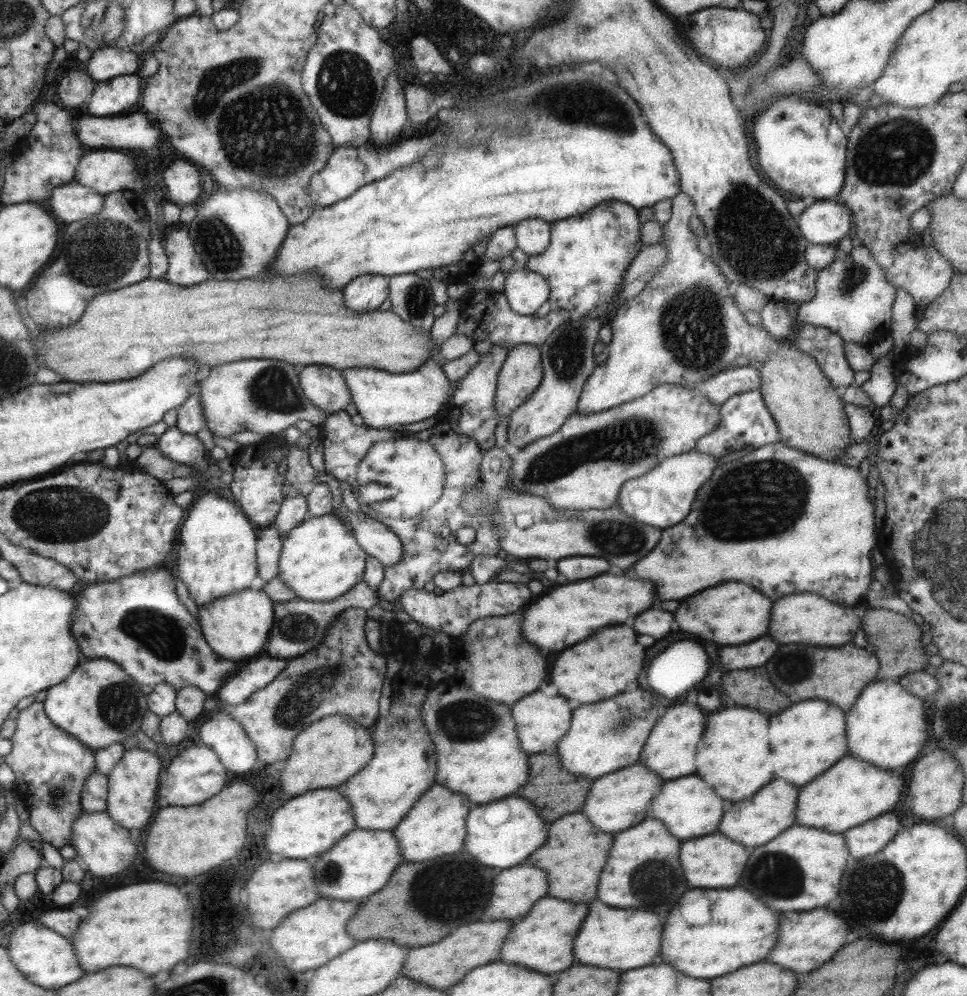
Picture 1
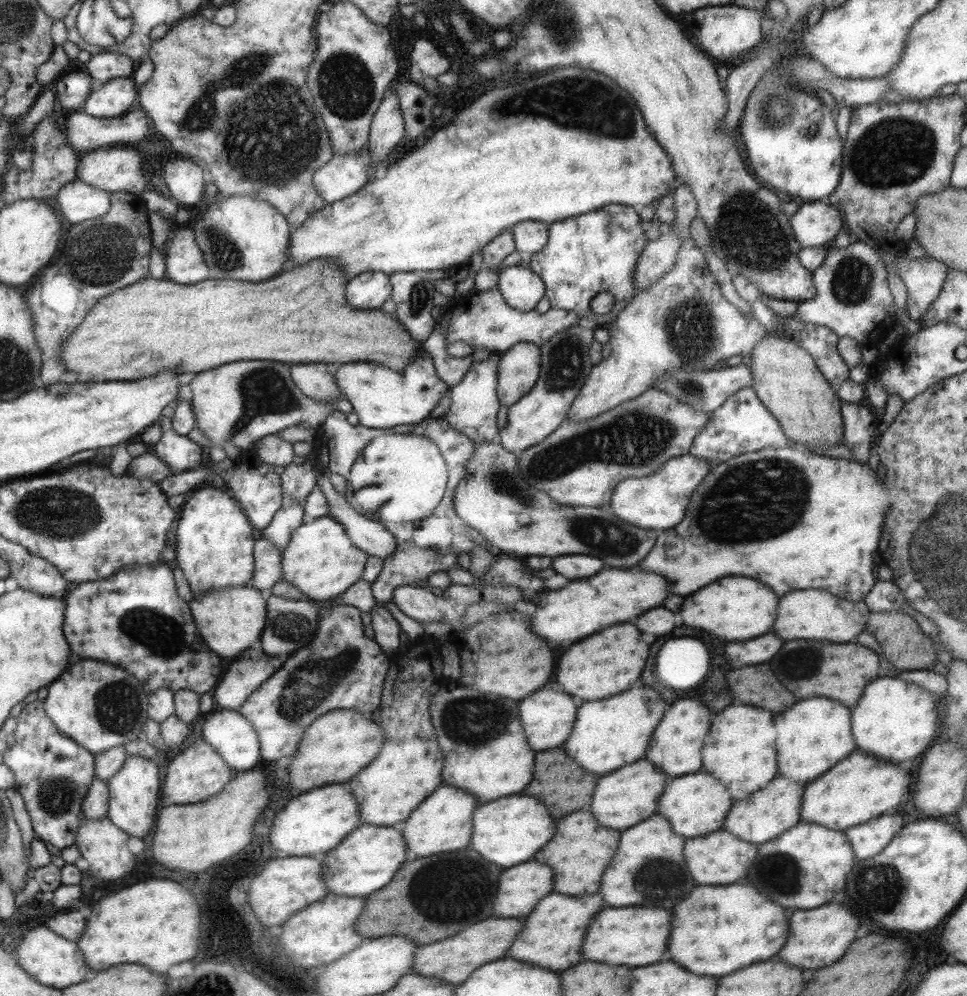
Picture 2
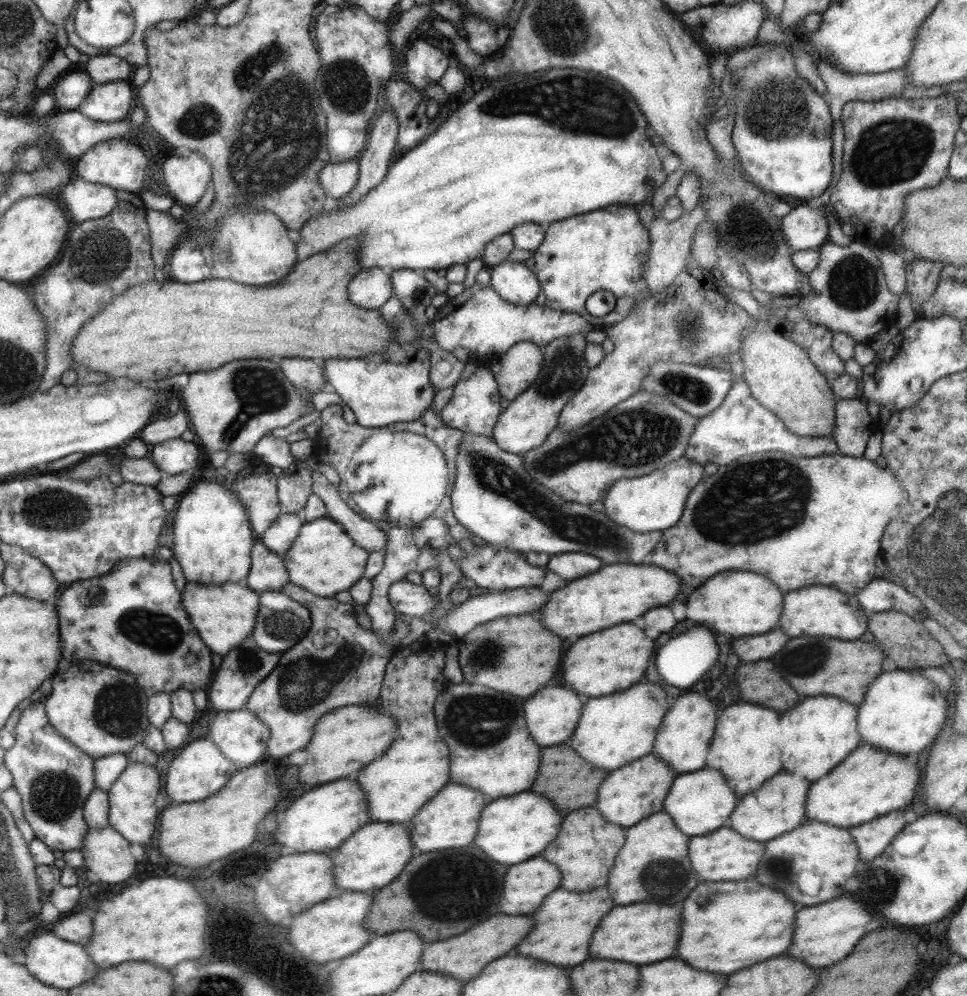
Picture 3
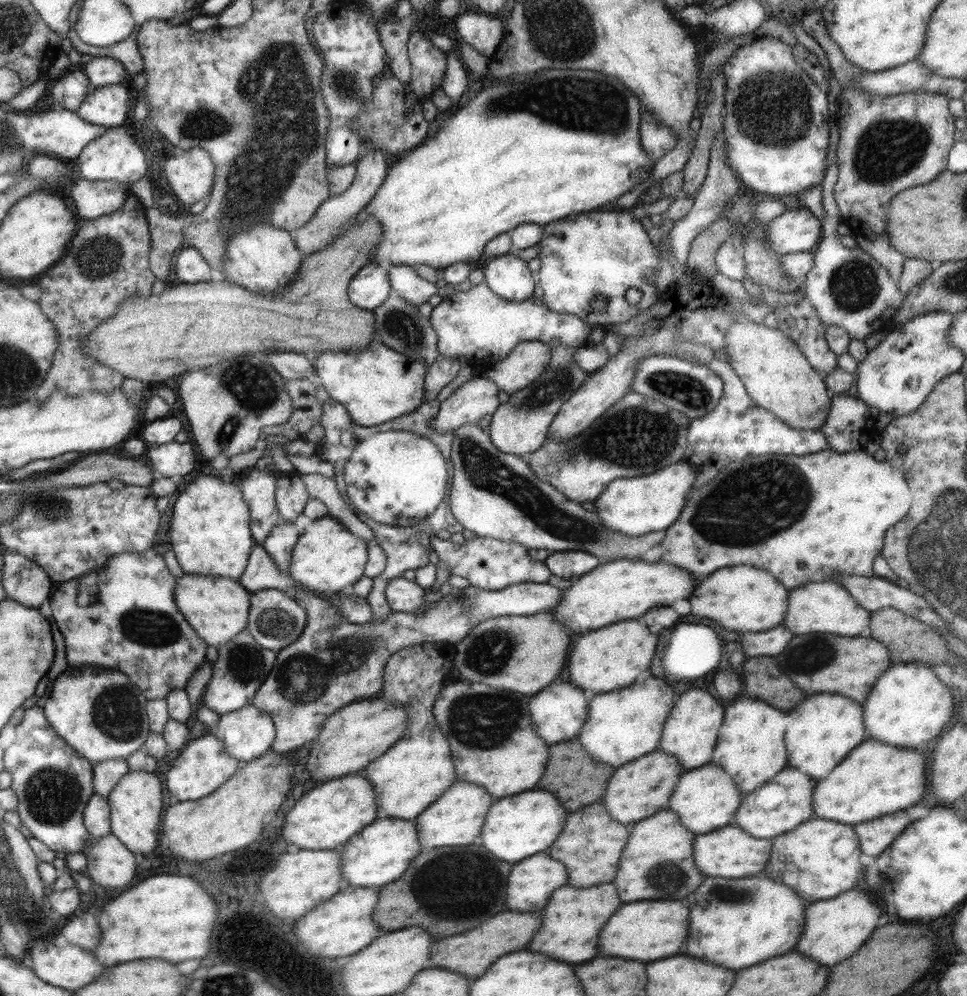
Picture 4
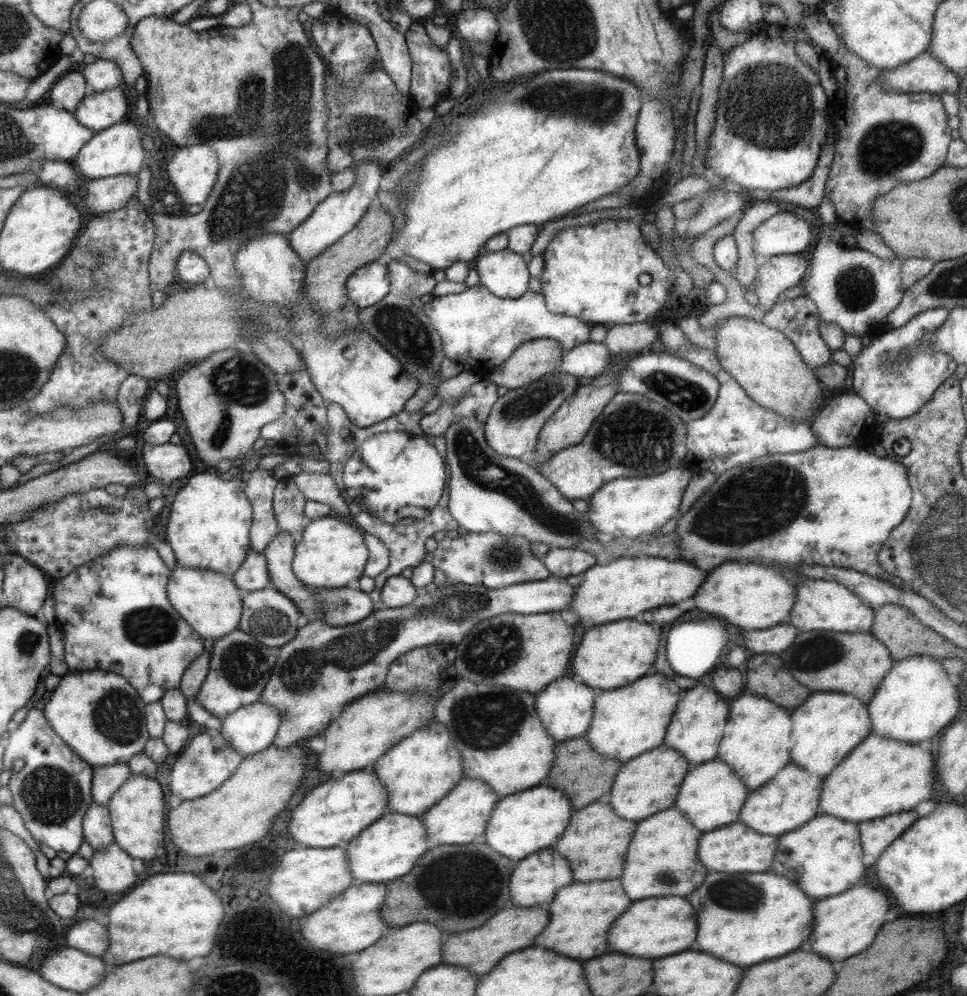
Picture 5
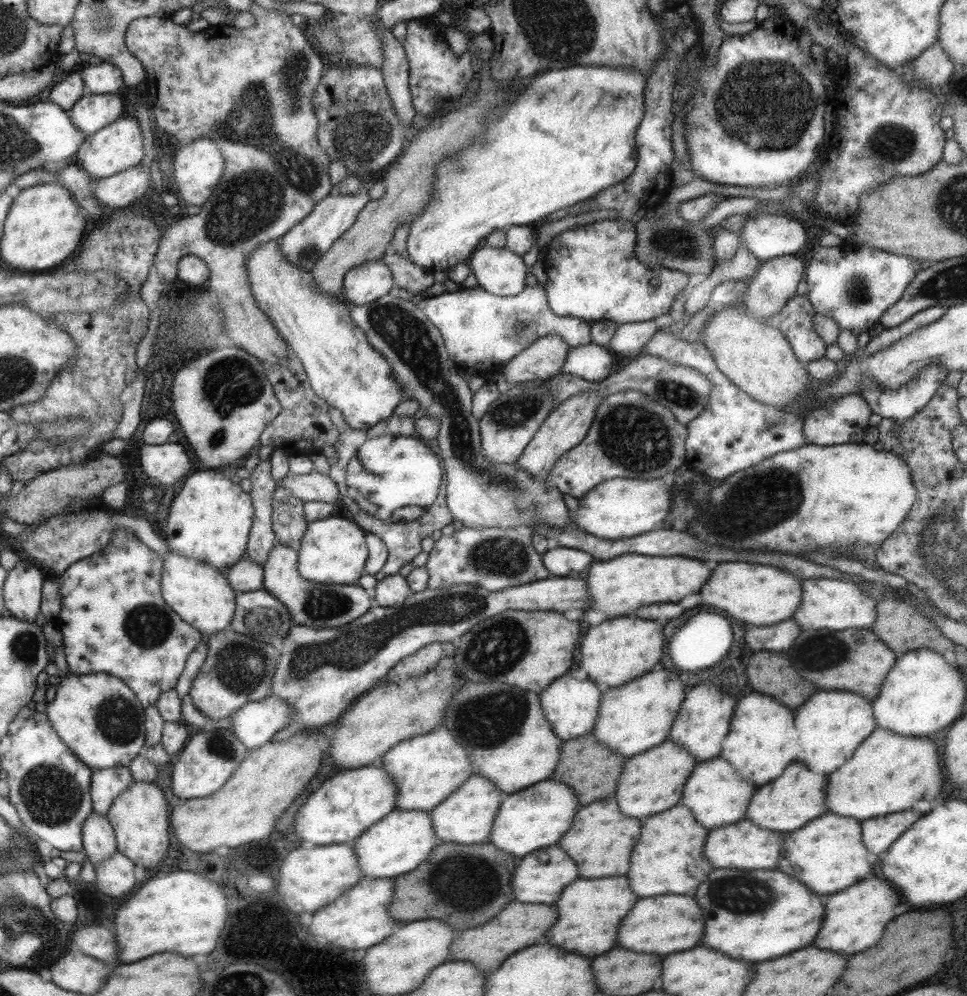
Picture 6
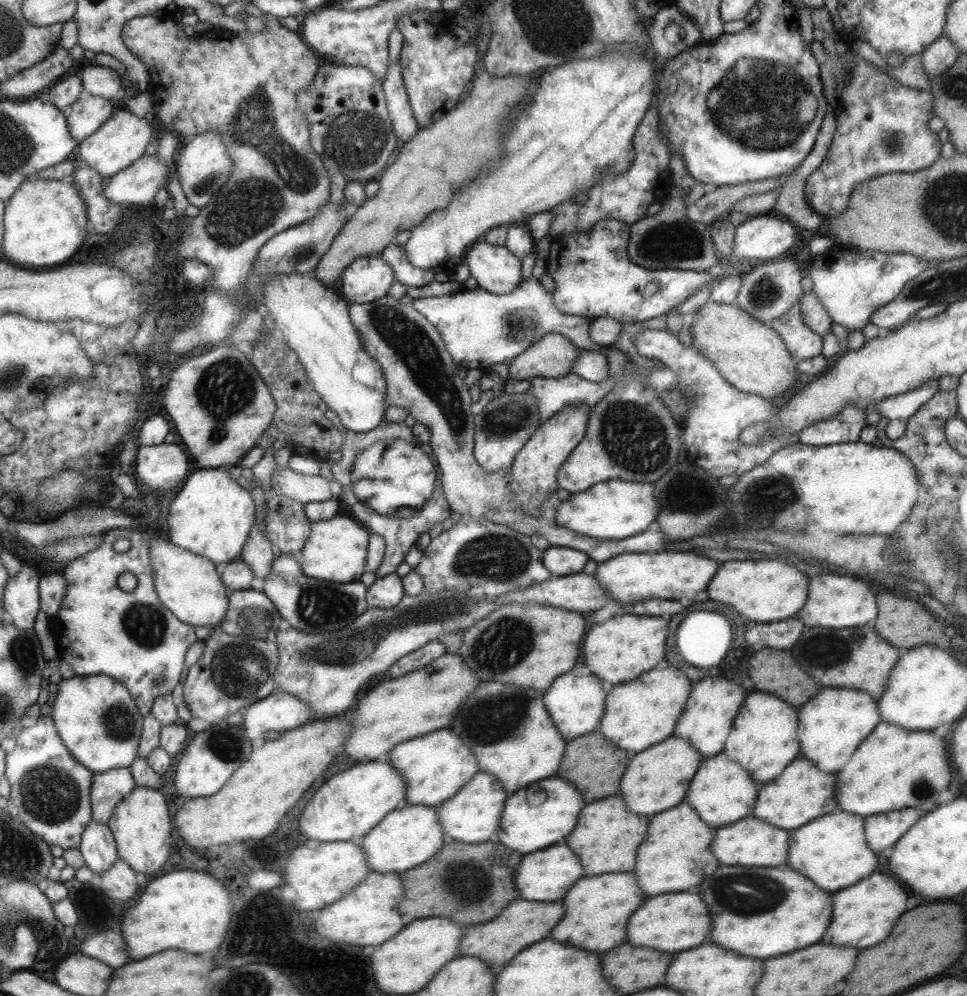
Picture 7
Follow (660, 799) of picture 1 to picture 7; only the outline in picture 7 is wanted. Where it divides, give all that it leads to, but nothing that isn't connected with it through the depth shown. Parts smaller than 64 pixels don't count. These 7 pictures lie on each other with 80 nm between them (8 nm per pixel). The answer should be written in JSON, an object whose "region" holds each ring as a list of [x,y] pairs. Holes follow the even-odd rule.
{"region":[[[722,752],[705,758],[691,779],[684,800],[691,804],[697,816],[712,827],[722,827],[752,814],[759,788],[742,766],[733,764]]]}

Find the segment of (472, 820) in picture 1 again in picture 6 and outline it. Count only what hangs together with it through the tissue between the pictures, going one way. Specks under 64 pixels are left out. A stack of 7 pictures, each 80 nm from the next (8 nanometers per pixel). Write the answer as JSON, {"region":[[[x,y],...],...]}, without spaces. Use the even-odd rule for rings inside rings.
{"region":[[[545,779],[527,788],[512,792],[503,799],[495,813],[489,843],[513,856],[525,856],[533,850],[557,844],[573,822],[576,810],[580,807],[576,794],[564,782]]]}

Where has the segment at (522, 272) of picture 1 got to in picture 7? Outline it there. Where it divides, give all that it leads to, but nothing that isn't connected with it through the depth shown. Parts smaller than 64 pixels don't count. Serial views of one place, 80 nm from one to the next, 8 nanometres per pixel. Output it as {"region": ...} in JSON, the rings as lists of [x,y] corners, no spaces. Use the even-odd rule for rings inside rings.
{"region":[[[479,240],[464,252],[463,262],[467,265],[469,274],[477,281],[478,286],[491,294],[511,292],[521,281],[521,261],[515,258],[504,244],[492,245],[484,240]]]}

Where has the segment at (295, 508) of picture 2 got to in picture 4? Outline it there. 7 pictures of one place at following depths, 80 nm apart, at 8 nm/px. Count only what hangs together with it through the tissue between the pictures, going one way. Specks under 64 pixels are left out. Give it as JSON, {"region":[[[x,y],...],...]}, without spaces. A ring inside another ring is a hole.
{"region":[[[301,513],[293,522],[284,522],[279,526],[274,526],[269,536],[263,541],[262,547],[279,571],[287,572],[289,569],[294,544],[312,521]]]}

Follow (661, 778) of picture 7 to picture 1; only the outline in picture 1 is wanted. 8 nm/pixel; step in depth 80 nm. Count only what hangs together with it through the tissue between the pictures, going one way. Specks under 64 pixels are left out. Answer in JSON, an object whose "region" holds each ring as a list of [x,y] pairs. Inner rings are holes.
{"region":[[[639,761],[634,762],[593,780],[582,806],[583,814],[595,828],[616,834],[651,816],[649,814],[651,798],[659,792],[662,783],[659,775],[652,773]]]}

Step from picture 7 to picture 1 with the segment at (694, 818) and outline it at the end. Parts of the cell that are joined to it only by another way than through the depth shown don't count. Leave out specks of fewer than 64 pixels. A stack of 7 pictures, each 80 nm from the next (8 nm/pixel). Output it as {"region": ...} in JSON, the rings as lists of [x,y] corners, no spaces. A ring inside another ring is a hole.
{"region":[[[649,818],[616,833],[607,864],[599,876],[597,898],[611,908],[639,908],[667,914],[679,896],[689,890],[679,866],[679,840],[668,833],[660,820]]]}

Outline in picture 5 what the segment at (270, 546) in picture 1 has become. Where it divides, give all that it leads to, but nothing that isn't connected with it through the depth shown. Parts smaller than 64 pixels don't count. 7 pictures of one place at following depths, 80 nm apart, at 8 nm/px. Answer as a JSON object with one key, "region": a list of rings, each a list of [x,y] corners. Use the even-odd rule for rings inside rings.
{"region":[[[254,551],[248,553],[239,570],[229,578],[243,593],[271,586],[265,557]]]}

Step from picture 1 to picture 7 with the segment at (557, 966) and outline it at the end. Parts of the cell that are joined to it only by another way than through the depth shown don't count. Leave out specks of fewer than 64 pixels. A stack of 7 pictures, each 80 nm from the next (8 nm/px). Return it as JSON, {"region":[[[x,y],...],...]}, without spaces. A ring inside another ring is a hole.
{"region":[[[635,872],[623,874],[599,874],[599,876],[583,876],[563,898],[565,916],[551,930],[551,936],[559,942],[569,942],[571,946],[579,946],[591,952],[605,952],[619,946],[625,940],[627,918],[639,906],[641,892],[635,884]]]}

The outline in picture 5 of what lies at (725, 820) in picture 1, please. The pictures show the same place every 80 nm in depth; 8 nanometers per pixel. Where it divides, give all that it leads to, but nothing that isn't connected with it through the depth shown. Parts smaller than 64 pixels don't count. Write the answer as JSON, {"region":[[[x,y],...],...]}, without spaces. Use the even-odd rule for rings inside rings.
{"region":[[[787,764],[773,780],[762,784],[747,795],[739,813],[739,822],[759,834],[779,836],[805,824],[809,818],[817,816],[820,810],[819,790],[823,780],[817,774],[807,774],[800,766]]]}

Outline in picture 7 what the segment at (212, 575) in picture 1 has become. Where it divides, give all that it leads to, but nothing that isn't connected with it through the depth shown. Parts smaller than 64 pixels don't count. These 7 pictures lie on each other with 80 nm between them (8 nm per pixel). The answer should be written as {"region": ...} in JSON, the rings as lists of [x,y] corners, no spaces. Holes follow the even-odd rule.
{"region":[[[203,468],[203,470],[197,470],[186,476],[181,490],[169,505],[166,517],[169,542],[181,549],[207,558],[219,568],[225,563],[239,559],[243,543],[254,525],[253,514],[253,499],[251,499],[247,485],[231,479],[226,468],[211,468],[211,470]]]}

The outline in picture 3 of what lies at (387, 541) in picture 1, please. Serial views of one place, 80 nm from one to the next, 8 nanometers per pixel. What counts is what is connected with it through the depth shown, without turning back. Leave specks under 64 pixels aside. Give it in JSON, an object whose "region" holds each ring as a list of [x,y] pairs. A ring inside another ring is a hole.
{"region":[[[319,472],[311,473],[311,492],[318,496],[325,505],[326,516],[343,527],[345,534],[355,544],[371,551],[384,552],[386,534],[379,530],[374,522],[364,515],[355,513],[339,498],[337,487],[328,482]]]}

